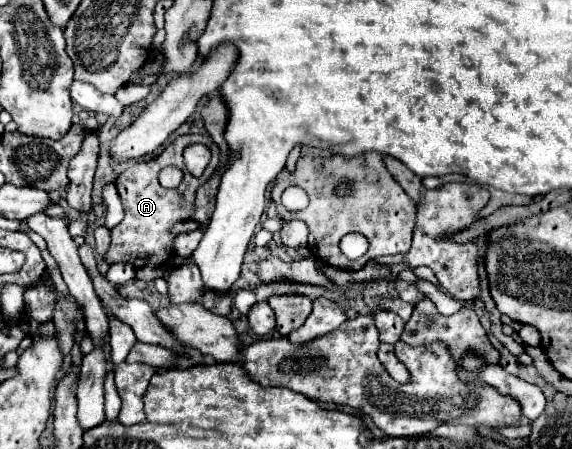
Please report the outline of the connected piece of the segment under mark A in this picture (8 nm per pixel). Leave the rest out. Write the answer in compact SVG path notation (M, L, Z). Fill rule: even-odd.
M179 135L159 157L155 157L151 161L135 163L129 169L125 169L123 173L119 173L119 177L115 179L115 187L119 191L119 197L121 197L121 203L123 203L123 209L125 209L125 217L119 225L115 225L111 229L111 245L109 245L109 249L103 257L109 265L125 261L125 263L131 263L135 269L141 269L141 267L147 267L147 265L163 267L165 263L169 263L173 259L175 235L171 233L171 229L177 223L191 219L191 215L195 213L195 193L213 173L213 151L219 151L219 149L217 149L217 145L213 143L211 137ZM191 143L203 143L211 149L211 163L207 165L205 173L199 179L189 175L189 171L183 165L183 157L181 157L183 149ZM167 165L179 167L183 171L183 181L177 189L165 189L165 187L161 187L161 183L157 179L159 171Z

